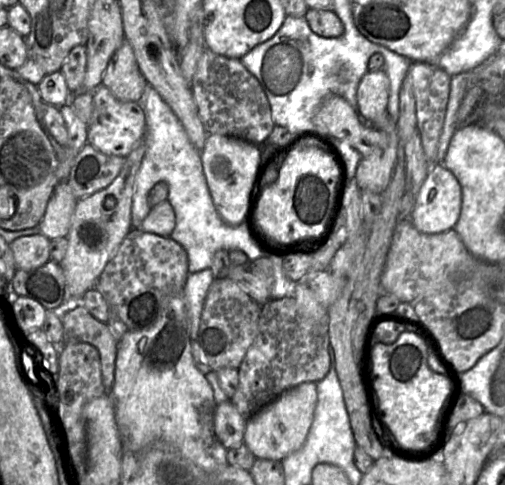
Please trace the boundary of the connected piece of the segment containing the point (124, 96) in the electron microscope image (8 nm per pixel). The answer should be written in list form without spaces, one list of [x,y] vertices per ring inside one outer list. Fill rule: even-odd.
[[[127,40],[112,56],[104,73],[102,85],[120,101],[138,102],[141,99],[147,81]]]

